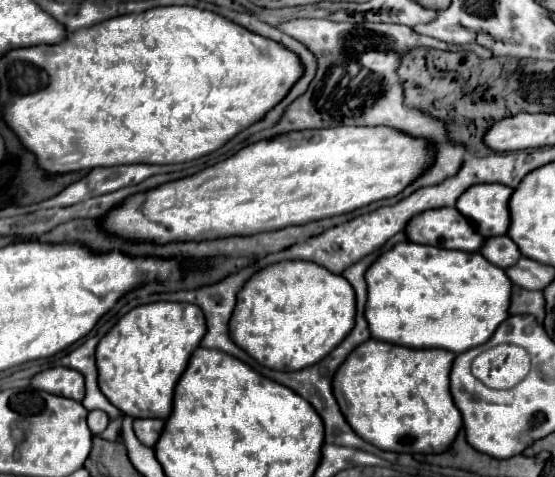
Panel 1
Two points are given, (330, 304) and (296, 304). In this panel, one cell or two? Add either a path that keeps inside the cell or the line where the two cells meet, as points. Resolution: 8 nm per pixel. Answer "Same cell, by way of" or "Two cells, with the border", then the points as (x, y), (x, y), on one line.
Same cell, by way of (319, 311), (304, 292)

